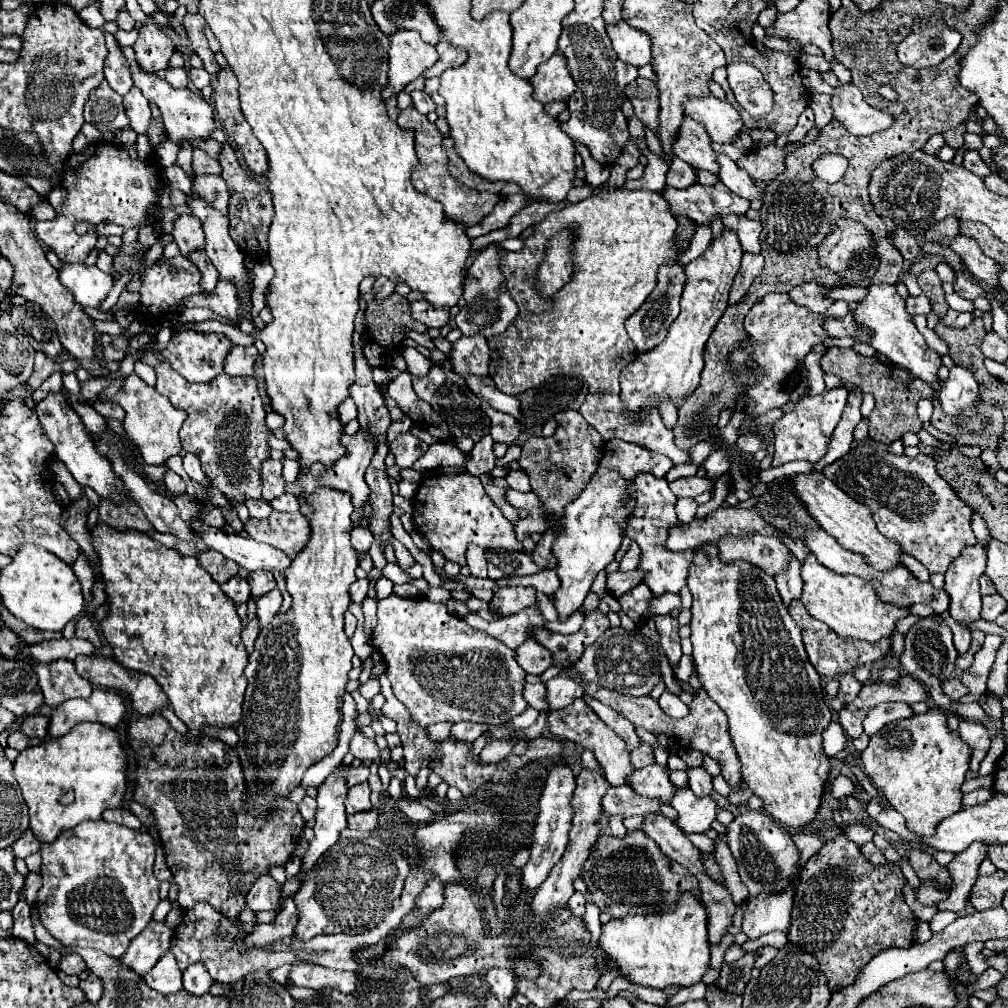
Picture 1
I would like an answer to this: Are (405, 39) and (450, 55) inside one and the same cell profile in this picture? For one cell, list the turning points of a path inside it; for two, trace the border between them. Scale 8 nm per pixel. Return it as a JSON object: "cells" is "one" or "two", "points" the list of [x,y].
{"cells":"two","points":[[422,76],[422,74],[428,68],[430,68],[430,66],[433,66],[439,60],[439,54],[436,50],[436,45]]}

